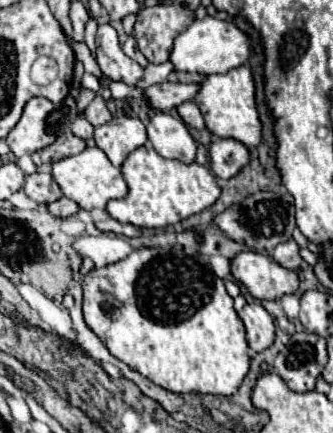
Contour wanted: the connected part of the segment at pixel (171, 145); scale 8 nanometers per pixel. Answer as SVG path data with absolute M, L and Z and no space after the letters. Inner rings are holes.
M155 114L157 122L147 124L147 136L153 148L171 160L179 160L185 164L195 162L197 156L197 140L189 134L183 120L173 118L169 114ZM161 118L161 122L159 122Z

